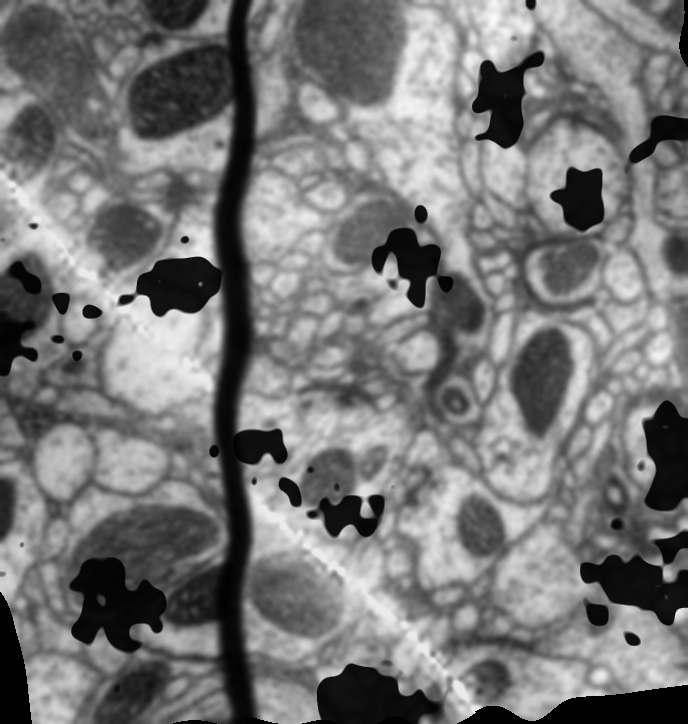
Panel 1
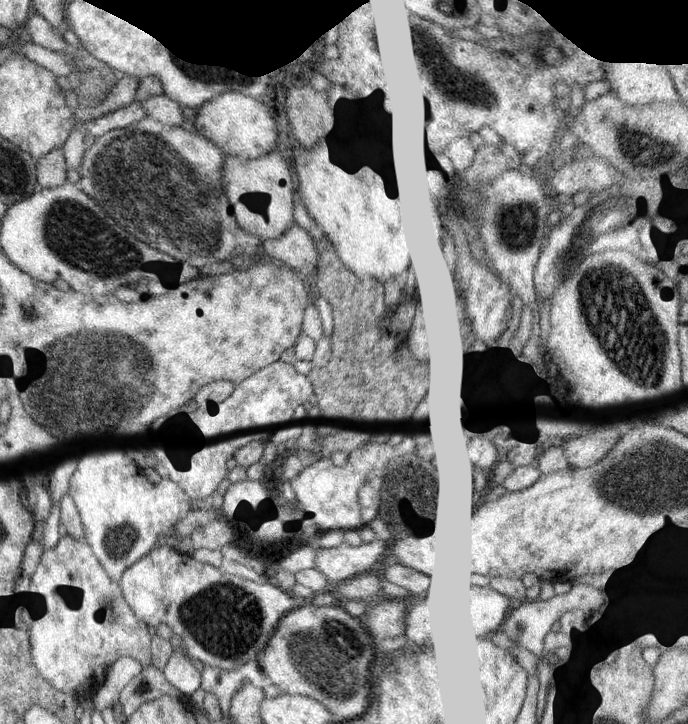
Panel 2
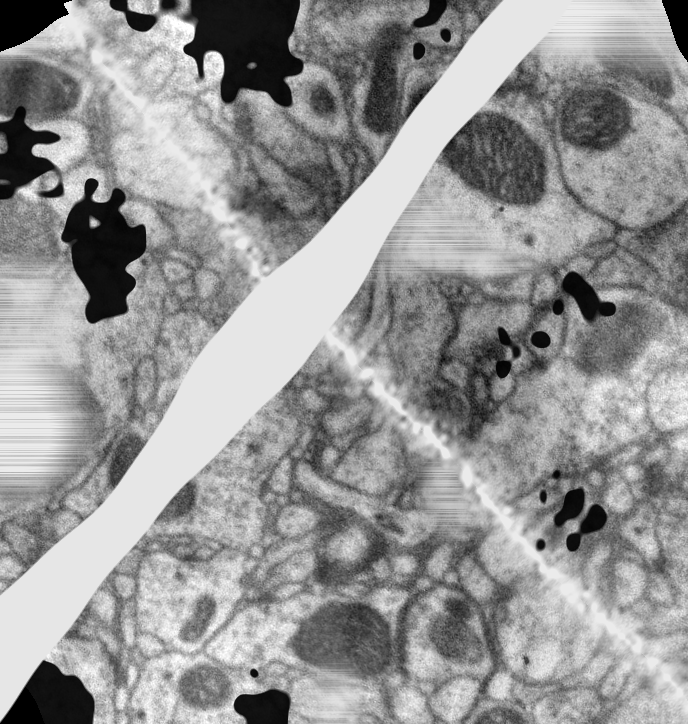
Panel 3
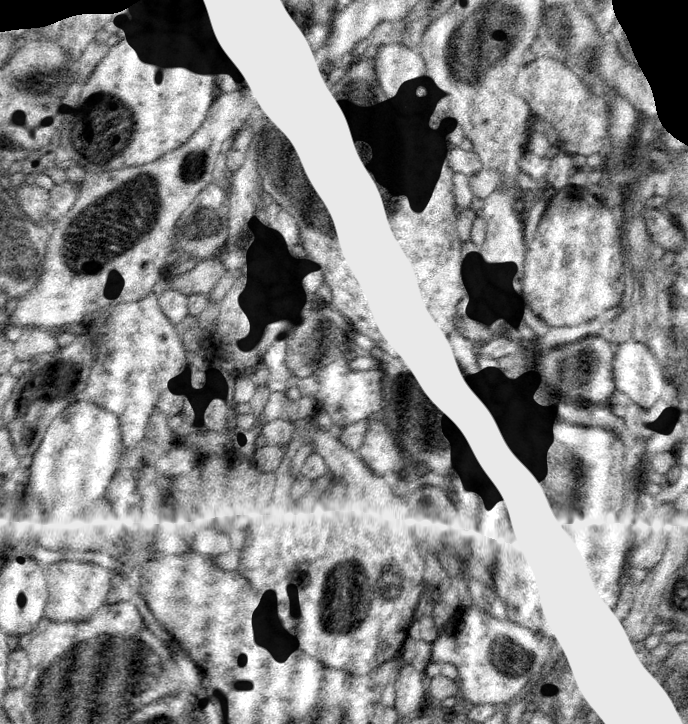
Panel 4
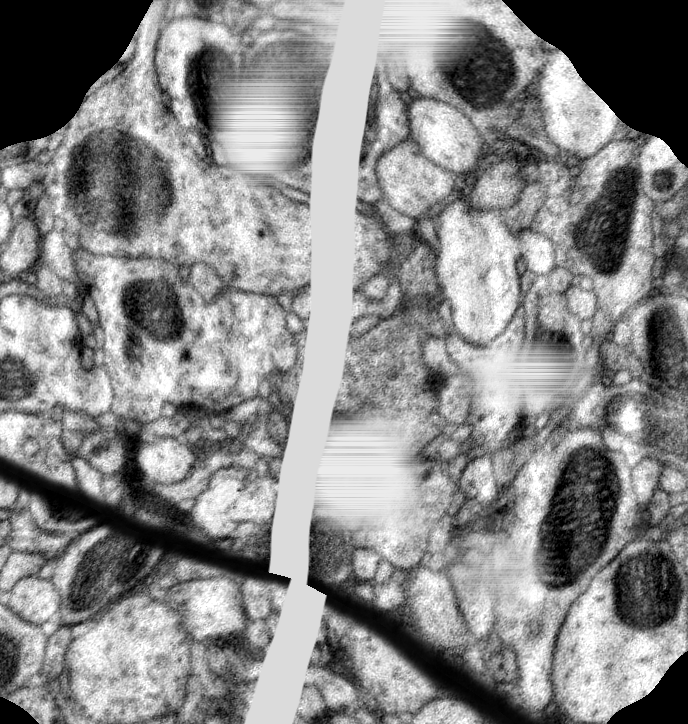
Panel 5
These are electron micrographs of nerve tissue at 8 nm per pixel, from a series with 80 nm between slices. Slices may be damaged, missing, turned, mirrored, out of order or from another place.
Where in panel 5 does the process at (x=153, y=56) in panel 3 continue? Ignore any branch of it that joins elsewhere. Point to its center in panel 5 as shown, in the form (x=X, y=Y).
(x=521, y=216)

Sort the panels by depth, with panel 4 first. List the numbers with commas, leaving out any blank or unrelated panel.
4, 1, 5, 2, 3

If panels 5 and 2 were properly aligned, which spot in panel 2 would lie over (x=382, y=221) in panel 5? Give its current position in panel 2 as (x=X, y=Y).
(x=281, y=257)

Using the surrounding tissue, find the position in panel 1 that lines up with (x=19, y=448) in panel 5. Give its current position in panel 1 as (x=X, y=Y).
(x=511, y=454)

